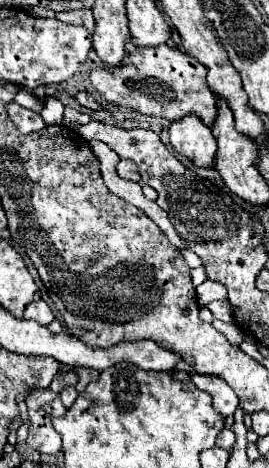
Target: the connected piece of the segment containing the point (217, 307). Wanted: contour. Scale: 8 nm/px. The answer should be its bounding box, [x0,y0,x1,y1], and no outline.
[206,301,233,322]

